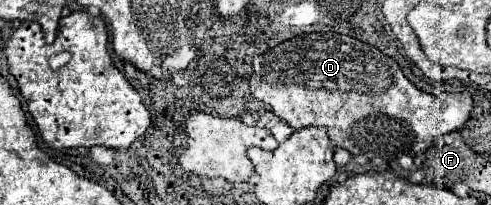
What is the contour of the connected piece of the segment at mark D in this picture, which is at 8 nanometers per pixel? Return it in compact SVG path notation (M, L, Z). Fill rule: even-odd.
M313 32L293 38L293 44L281 42L269 54L253 58L253 74L249 76L249 90L255 100L267 104L275 116L285 120L293 130L305 126L325 126L335 146L351 154L365 154L369 160L381 156L385 160L399 158L401 154L415 156L433 146L441 136L459 130L471 114L471 94L427 94L415 88L401 72L399 64L379 52L377 48L335 32Z

